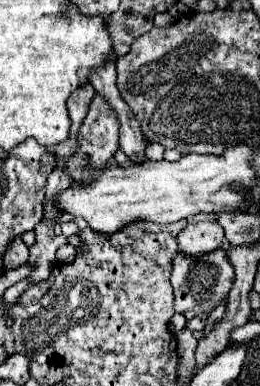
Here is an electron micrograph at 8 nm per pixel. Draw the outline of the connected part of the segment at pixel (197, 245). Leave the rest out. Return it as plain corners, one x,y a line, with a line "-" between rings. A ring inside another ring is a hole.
194,223
186,225
178,233
178,251
184,255
202,255
212,249
218,249
224,241
224,229
214,223

